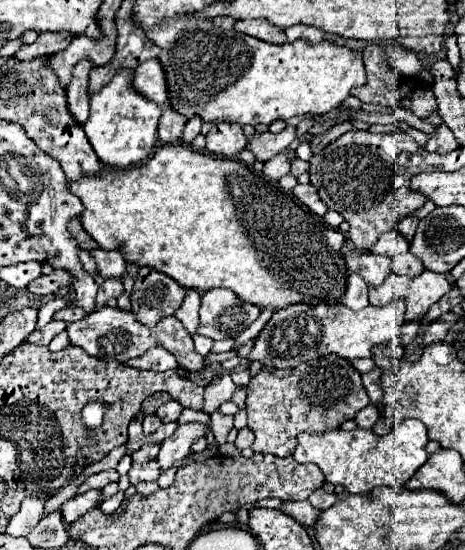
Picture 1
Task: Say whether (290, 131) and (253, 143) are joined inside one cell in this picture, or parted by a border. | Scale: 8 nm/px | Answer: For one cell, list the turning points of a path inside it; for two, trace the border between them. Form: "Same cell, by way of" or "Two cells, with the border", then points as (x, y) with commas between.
Same cell, by way of (272, 146)

